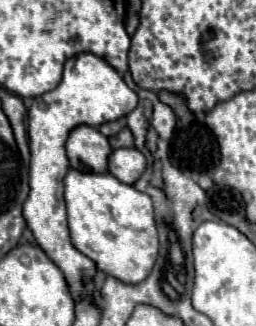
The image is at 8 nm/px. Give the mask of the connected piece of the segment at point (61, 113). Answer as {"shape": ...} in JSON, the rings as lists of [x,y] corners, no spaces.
{"shape":[[[79,53],[65,63],[61,83],[43,93],[41,97],[33,99],[29,107],[29,197],[23,205],[23,217],[27,227],[33,231],[37,245],[49,255],[49,259],[63,271],[69,293],[75,301],[91,299],[97,307],[101,307],[103,297],[95,285],[97,267],[87,255],[77,251],[69,239],[67,231],[67,215],[65,215],[65,201],[63,201],[63,177],[69,169],[69,161],[65,155],[65,141],[71,129],[77,125],[93,125],[99,127],[107,121],[117,121],[119,117],[129,115],[137,107],[137,95],[131,91],[123,77],[101,57],[93,53]]]}

